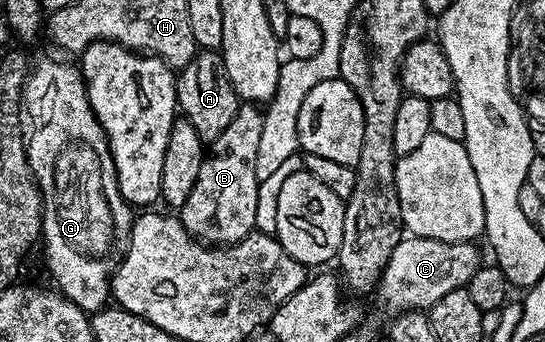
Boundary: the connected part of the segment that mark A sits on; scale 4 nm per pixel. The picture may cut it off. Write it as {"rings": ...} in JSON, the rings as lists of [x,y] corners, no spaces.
{"rings":[[[199,50],[189,65],[181,68],[176,86],[177,106],[181,114],[194,126],[203,144],[213,143],[216,137],[220,137],[220,133],[224,133],[224,129],[228,129],[240,106],[238,94],[232,89],[232,81],[228,81],[221,54],[218,51]]]}

